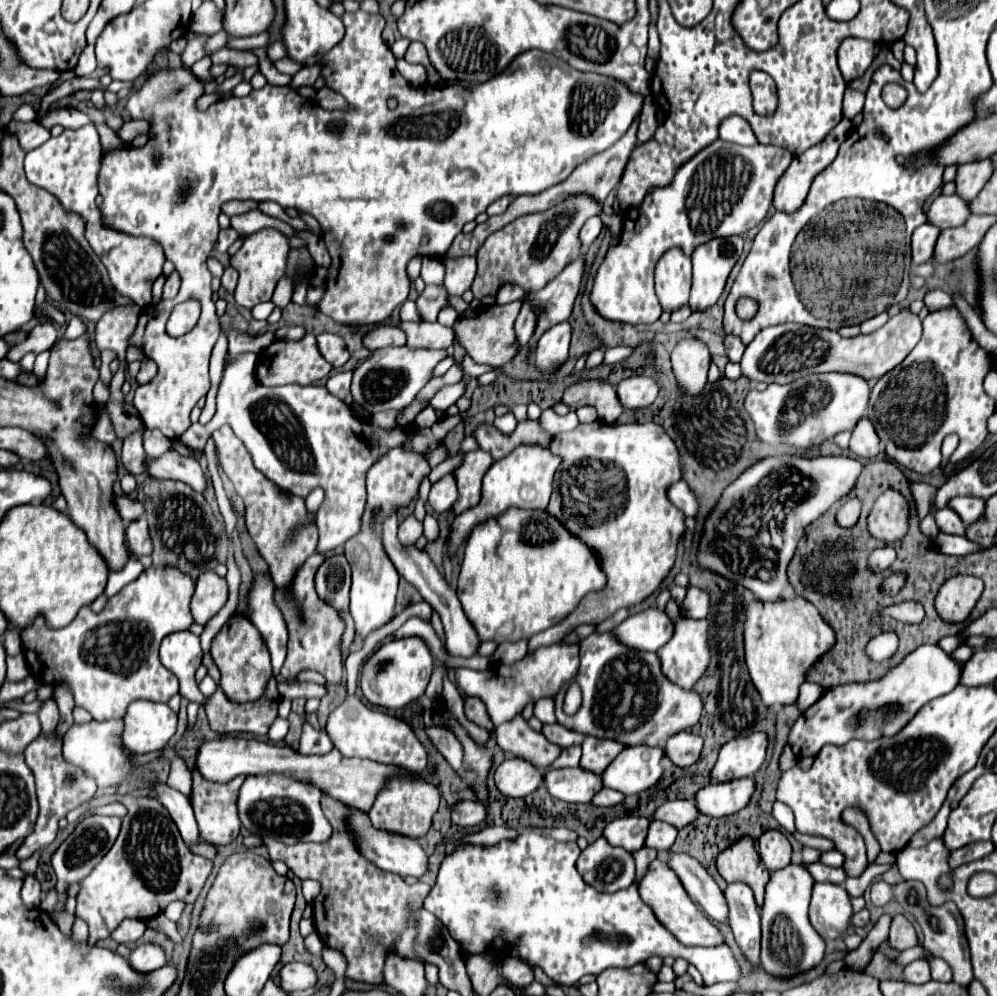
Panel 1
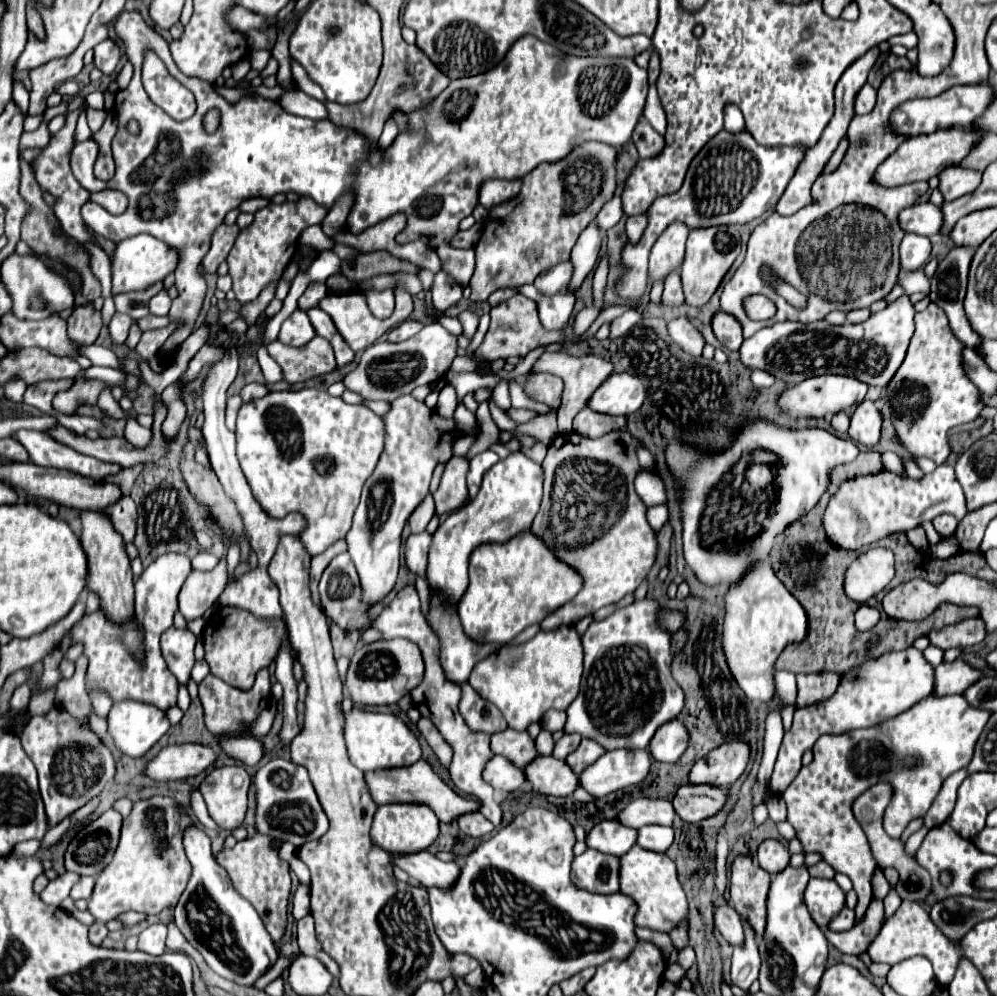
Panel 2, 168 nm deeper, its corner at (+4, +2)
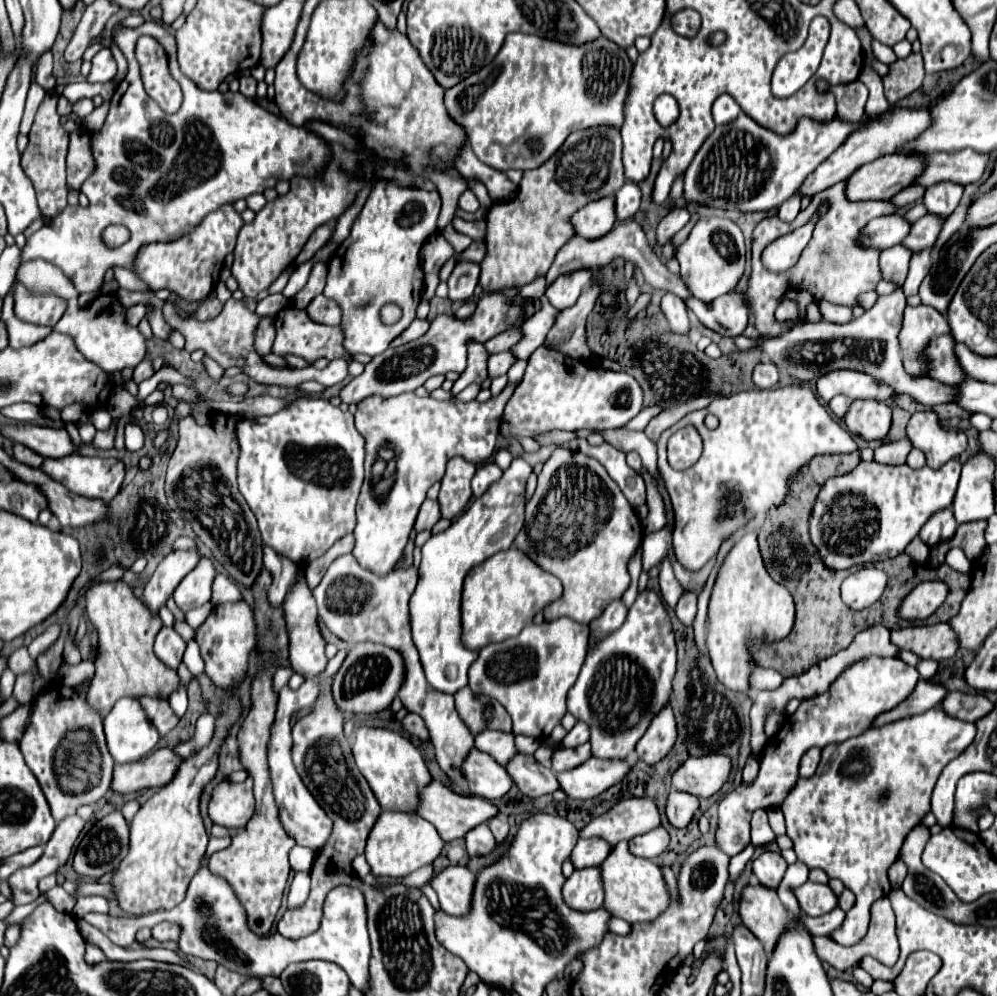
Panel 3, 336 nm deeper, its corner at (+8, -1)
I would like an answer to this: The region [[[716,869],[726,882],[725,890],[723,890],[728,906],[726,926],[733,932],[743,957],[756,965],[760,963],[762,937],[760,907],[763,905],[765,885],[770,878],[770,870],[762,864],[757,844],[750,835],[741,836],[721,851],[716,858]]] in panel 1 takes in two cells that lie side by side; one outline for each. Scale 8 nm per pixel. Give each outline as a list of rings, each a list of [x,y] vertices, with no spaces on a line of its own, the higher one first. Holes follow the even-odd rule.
[[[741,836],[721,851],[716,858],[716,869],[726,883],[743,881],[748,884],[753,890],[757,905],[762,907],[770,870],[762,864],[753,837]]]
[[[733,881],[726,883],[723,895],[728,906],[727,928],[733,932],[743,957],[753,965],[760,963],[760,906],[752,888],[743,881]]]

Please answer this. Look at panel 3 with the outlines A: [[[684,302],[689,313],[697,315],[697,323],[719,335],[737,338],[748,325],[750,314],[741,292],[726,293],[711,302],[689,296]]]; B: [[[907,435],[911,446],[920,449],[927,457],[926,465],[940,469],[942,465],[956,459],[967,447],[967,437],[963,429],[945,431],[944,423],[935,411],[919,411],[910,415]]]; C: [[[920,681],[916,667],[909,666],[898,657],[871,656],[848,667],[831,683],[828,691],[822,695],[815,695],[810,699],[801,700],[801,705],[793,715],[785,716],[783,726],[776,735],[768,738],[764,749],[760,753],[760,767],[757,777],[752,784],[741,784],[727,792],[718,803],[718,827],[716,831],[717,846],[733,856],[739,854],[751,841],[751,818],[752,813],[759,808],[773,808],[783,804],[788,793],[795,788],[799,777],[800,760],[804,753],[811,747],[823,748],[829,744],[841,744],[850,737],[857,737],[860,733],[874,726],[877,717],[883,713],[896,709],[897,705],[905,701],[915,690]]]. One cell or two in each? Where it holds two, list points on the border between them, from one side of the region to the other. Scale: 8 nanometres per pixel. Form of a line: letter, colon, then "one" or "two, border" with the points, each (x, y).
A: one
B: one
C: one

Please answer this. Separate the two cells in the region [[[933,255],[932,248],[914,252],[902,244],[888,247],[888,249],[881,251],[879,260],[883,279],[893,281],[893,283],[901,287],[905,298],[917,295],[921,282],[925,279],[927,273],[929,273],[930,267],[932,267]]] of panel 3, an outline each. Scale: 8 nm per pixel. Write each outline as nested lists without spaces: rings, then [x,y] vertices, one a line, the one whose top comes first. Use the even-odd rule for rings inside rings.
[[[902,244],[882,250],[879,263],[883,279],[893,281],[893,283],[902,287],[904,281],[906,281],[913,252]]]
[[[932,248],[913,252],[910,258],[909,271],[906,274],[906,281],[904,281],[901,287],[905,298],[919,293],[921,282],[929,273],[930,267],[932,267],[933,255]]]

